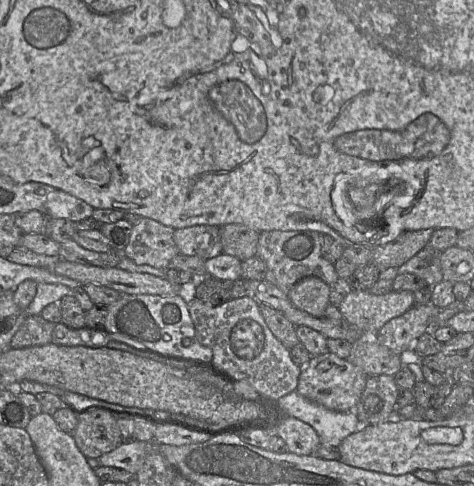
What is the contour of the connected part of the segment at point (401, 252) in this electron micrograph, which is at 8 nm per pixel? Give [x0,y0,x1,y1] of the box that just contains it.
[371,229,433,271]

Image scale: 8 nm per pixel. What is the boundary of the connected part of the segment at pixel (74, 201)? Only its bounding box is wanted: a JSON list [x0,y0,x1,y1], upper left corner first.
[45,189,94,222]

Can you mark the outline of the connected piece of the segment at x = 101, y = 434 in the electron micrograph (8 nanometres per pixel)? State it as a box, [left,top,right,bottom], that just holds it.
[71,407,123,459]

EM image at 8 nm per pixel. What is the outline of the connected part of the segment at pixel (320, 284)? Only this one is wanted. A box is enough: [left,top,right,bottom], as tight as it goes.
[288,276,330,317]

